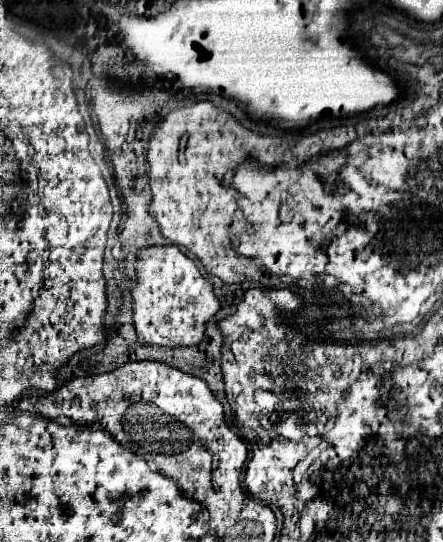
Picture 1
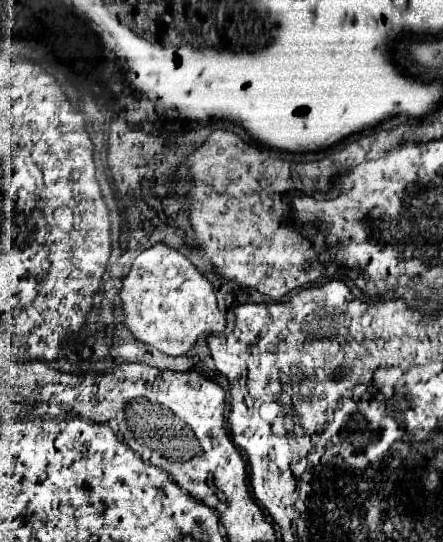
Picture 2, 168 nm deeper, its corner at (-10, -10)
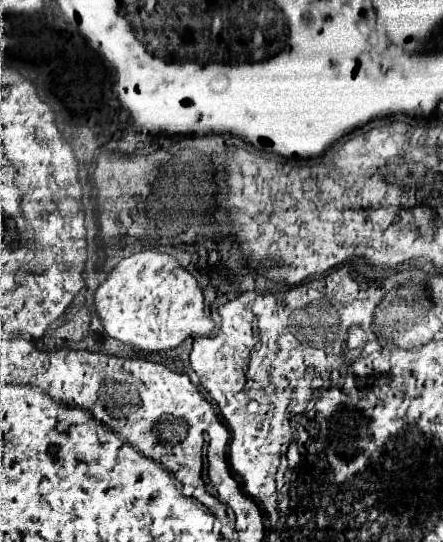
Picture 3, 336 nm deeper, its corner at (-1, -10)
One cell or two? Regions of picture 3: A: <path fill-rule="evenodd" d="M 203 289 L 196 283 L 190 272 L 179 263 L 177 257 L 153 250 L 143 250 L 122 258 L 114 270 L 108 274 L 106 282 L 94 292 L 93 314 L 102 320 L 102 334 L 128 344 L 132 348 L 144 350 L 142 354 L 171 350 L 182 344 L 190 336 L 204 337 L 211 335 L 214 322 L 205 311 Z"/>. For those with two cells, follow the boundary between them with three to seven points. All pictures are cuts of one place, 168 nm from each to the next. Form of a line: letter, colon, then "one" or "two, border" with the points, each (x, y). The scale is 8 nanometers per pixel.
A: one

